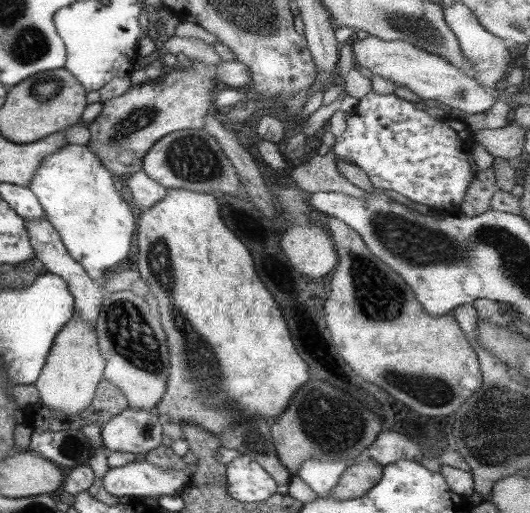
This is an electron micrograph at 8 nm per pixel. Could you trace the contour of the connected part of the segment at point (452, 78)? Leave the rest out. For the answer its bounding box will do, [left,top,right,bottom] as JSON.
[352,35,496,116]

